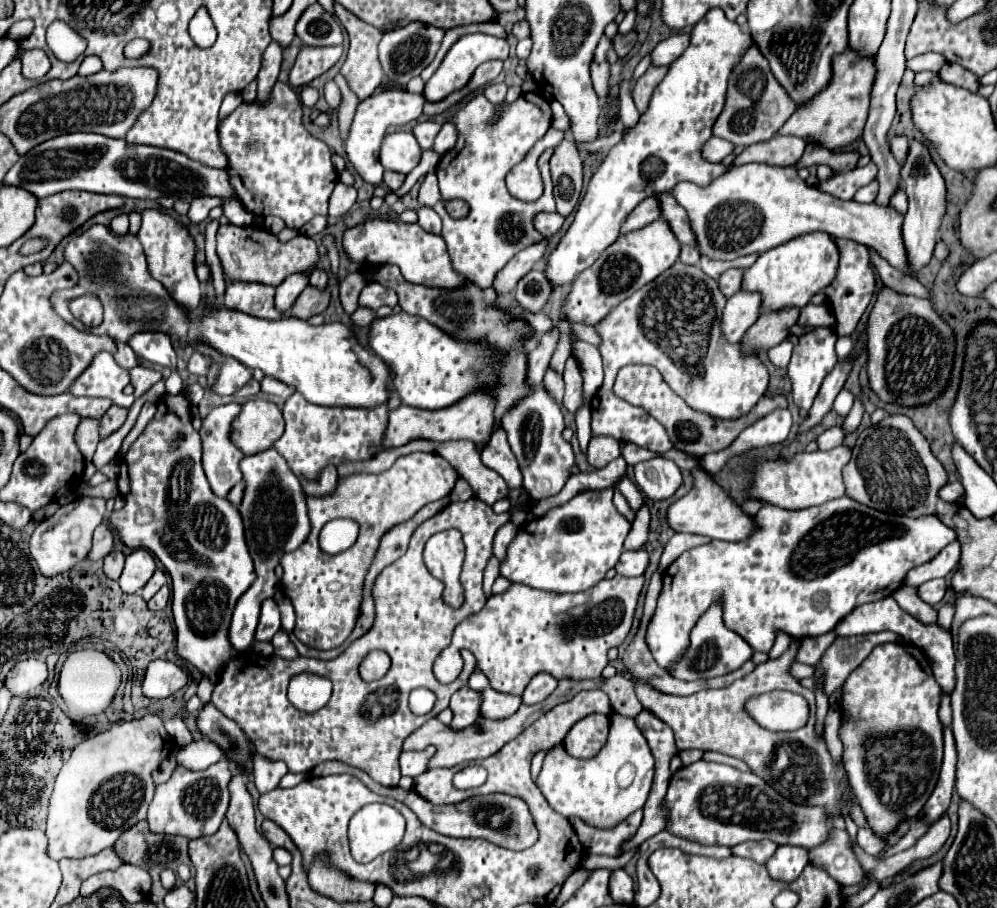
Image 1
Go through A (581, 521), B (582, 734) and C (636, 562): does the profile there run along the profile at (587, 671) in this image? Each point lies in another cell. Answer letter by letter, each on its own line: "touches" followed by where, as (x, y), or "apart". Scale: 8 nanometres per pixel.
A: touches (555, 591)
B: apart
C: touches (628, 576)

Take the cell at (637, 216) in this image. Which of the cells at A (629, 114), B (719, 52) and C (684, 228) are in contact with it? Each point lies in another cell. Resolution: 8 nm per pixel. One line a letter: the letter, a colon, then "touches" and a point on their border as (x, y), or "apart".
A: apart
B: touches (633, 210)
C: touches (660, 205)

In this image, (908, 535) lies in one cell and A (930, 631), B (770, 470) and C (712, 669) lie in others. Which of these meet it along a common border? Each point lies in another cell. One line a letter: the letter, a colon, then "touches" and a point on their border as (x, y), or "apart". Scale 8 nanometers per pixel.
A: touches (858, 606)
B: touches (802, 508)
C: touches (725, 626)

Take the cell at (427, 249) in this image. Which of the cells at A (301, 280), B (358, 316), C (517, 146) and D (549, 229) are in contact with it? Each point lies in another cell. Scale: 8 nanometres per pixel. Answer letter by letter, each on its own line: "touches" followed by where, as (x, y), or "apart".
A: apart
B: apart
C: touches (450, 258)
D: apart

